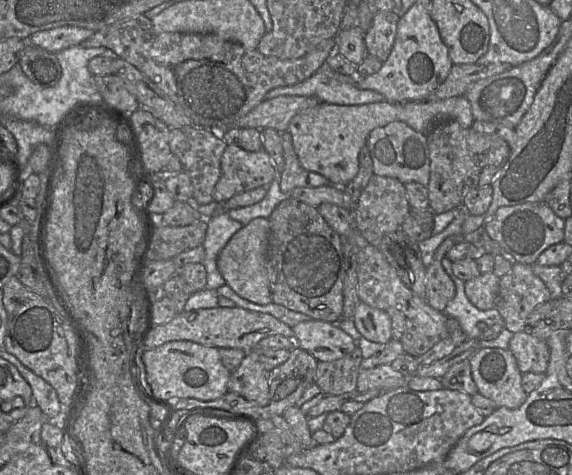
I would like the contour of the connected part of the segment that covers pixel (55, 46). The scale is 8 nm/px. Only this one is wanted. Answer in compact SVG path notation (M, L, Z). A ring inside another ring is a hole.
M62 26L33 33L28 38L28 44L41 47L57 54L61 50L79 45L90 38L95 31L77 26Z

